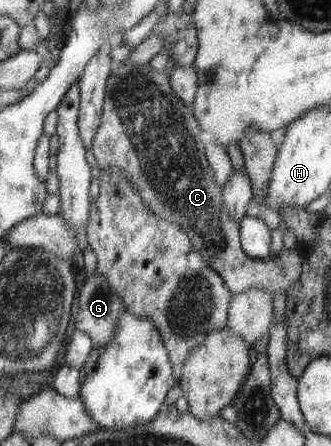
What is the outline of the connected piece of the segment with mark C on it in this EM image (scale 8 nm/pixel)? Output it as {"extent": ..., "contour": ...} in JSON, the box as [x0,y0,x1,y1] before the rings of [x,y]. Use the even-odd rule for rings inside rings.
{"extent":[93,59,304,296],"contour":[[[127,59],[112,65],[101,126],[93,144],[96,166],[100,170],[122,169],[126,173],[126,180],[132,182],[150,208],[153,208],[163,219],[181,224],[205,261],[209,262],[210,267],[224,278],[233,296],[253,288],[261,288],[270,296],[274,296],[278,290],[286,292],[299,281],[304,256],[296,247],[285,250],[282,255],[270,262],[246,255],[241,243],[241,223],[235,220],[228,210],[223,196],[224,190],[214,182],[212,168],[206,158],[204,144],[207,135],[202,131],[198,118],[194,117],[191,106],[177,97],[169,78],[165,71],[154,71],[148,64],[134,64]]]}

